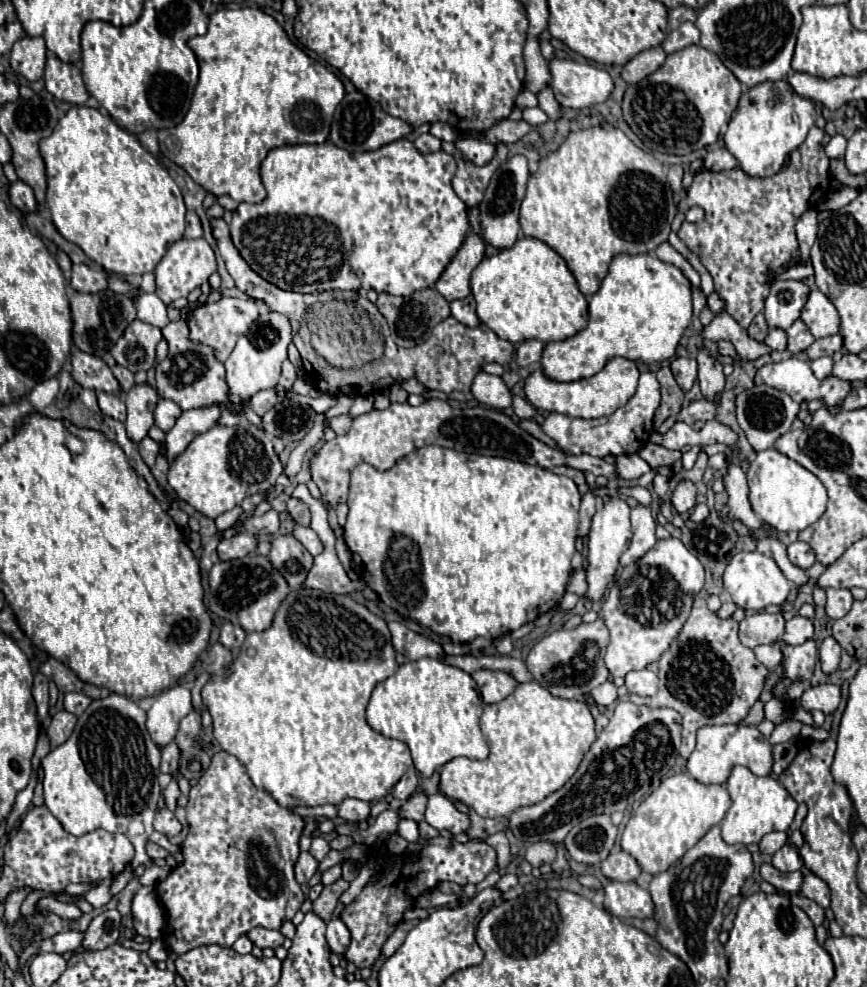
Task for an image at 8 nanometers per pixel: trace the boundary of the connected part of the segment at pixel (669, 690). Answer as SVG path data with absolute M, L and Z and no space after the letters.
M697 598L683 634L659 660L659 692L655 704L673 708L683 716L683 744L679 750L683 758L689 758L695 750L695 734L701 726L743 722L763 692L769 670L757 660L753 650L741 644L737 630L739 622L719 618L707 608L703 598Z

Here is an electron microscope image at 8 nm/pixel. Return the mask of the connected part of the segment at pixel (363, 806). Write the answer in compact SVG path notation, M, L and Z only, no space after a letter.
M347 798L337 808L339 808L339 818L351 824L359 824L369 818L369 802L363 802L363 800Z

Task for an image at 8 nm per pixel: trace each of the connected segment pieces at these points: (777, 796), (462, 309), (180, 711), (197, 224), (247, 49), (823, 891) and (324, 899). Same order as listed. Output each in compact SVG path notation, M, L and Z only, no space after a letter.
M735 766L729 780L727 780L727 790L731 794L731 808L727 810L725 818L721 820L721 834L723 840L729 844L759 844L761 838L769 832L775 830L789 830L795 812L797 812L797 802L789 796L789 792L771 776L755 776L751 774L749 768L745 766Z
M471 296L463 298L463 300L453 300L451 302L451 316L457 318L457 322L473 328L473 326L479 326L479 318L477 318L477 312L475 312L475 302Z
M175 684L161 692L147 710L147 730L153 742L159 748L169 744L177 734L181 718L191 710L191 692L183 684Z
M189 210L187 212L187 230L185 230L185 238L201 238L203 236L203 228L201 228L201 220L199 216Z
M225 8L211 14L207 34L191 38L187 46L199 62L199 84L183 122L175 128L159 130L159 148L207 192L215 196L227 194L237 202L259 204L267 196L260 176L261 162L267 152L285 144L327 142L333 112L343 100L345 88L333 72L313 62L313 58L287 38L285 30L269 14L257 8Z
M805 874L803 878L803 886L801 886L801 894L815 900L819 906L829 908L829 886L815 874Z
M339 880L339 882L331 884L331 886L325 886L323 892L321 892L321 896L313 902L313 912L315 912L321 920L329 922L331 916L333 916L335 906L337 906L339 896L341 896L347 888L349 888L349 882L345 882L345 880Z

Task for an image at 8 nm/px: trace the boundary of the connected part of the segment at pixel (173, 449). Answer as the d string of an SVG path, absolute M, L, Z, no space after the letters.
M223 406L187 410L177 418L177 424L165 434L165 456L169 462L185 452L191 440L215 426Z

